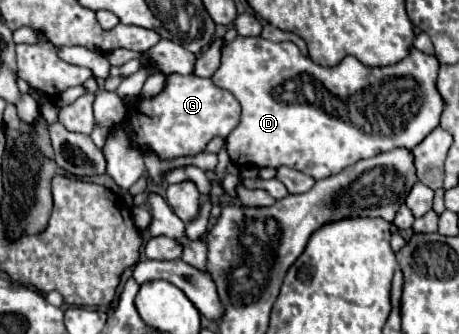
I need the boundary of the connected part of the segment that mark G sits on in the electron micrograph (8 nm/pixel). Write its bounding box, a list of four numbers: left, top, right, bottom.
[126,73,240,159]

